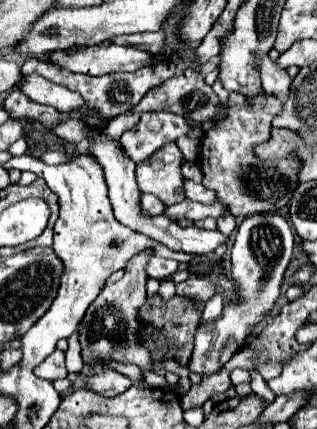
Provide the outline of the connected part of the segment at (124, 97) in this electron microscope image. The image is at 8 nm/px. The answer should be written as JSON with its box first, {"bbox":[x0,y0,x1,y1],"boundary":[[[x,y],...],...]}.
{"bbox":[22,54,176,116],"boundary":[[[50,54],[32,56],[32,60],[24,60],[22,72],[24,74],[40,74],[40,76],[56,82],[56,84],[66,86],[68,90],[80,92],[80,96],[84,98],[84,104],[88,106],[88,110],[92,110],[92,112],[96,112],[100,116],[118,116],[118,114],[128,112],[130,108],[134,108],[142,100],[142,96],[150,88],[162,84],[164,80],[168,80],[176,72],[174,64],[170,64],[170,62],[158,62],[152,68],[146,66],[146,68],[140,68],[136,72],[112,72],[112,74],[104,74],[104,76],[88,76],[88,74],[76,74],[76,72],[70,72],[66,68],[60,68],[48,56]]]}

